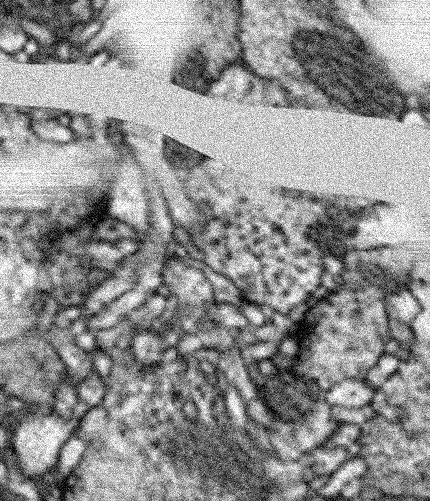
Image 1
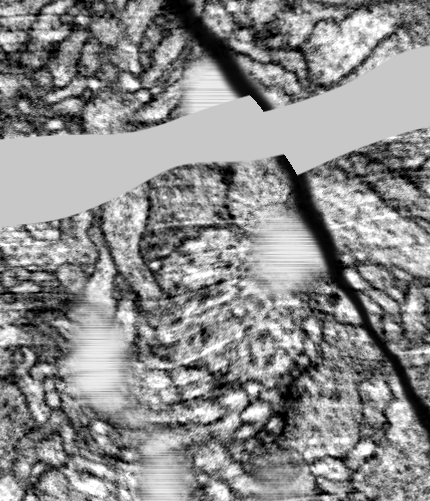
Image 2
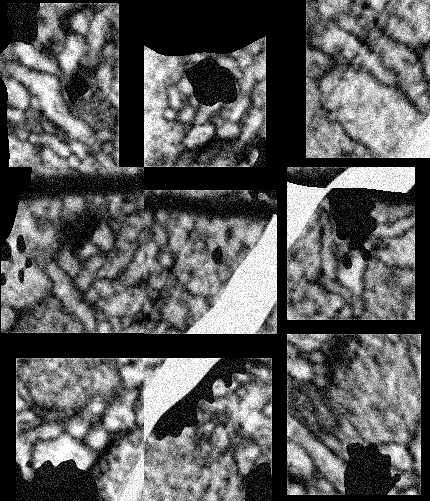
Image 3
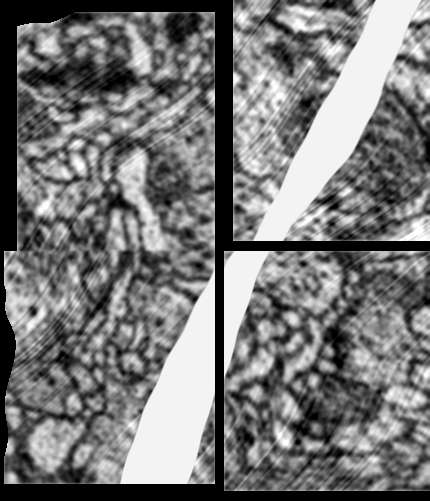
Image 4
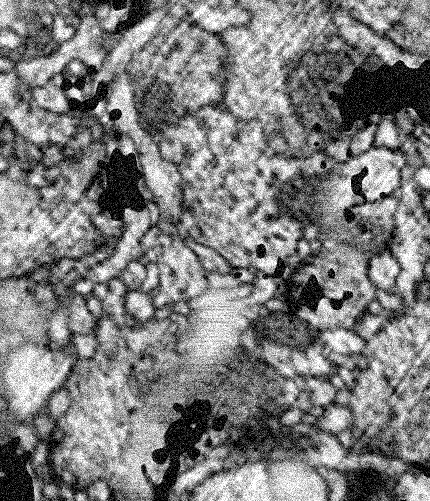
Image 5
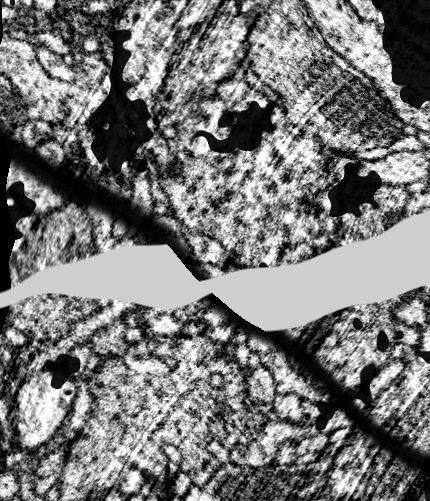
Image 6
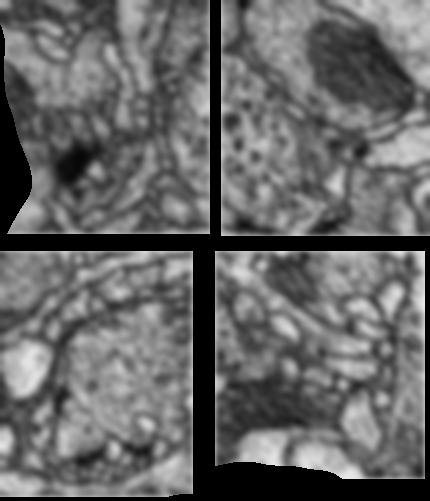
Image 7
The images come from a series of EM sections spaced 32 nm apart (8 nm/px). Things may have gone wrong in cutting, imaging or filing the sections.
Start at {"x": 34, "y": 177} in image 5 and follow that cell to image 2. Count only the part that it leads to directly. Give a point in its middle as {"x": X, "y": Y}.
{"x": 30, "y": 289}

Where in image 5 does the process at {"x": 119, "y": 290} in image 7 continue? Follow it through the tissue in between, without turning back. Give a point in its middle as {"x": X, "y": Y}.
{"x": 139, "y": 304}

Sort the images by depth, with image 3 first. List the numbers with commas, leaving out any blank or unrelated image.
3, 7, 6, 2, 1, 4, 5

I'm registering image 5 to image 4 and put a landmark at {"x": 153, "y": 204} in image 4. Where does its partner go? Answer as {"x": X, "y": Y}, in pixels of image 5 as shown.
{"x": 147, "y": 134}

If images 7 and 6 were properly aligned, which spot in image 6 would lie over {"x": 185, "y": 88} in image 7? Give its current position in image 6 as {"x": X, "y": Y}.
{"x": 182, "y": 131}

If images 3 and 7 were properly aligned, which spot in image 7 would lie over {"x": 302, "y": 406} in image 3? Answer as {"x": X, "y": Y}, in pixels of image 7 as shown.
{"x": 284, "y": 279}

